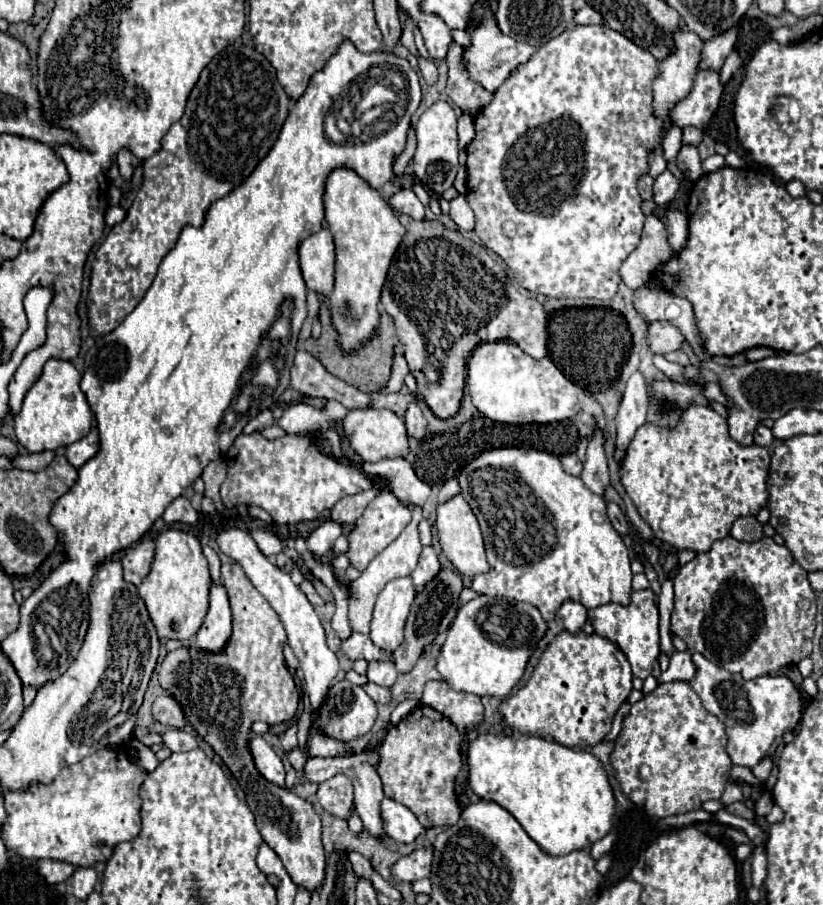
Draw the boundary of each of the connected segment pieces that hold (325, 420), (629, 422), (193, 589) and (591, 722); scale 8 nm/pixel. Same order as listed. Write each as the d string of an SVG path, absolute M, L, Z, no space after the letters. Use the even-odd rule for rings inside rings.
M327 400L327 406L322 409L299 402L283 412L283 416L277 420L277 426L287 434L321 434L333 422L345 418L345 414L347 408L337 400Z
M635 372L629 380L627 380L627 388L617 412L617 448L625 450L631 442L631 438L635 436L635 430L645 424L645 416L647 416L647 384L645 384L645 376L643 372Z
M169 528L161 532L155 542L155 560L151 572L139 586L139 596L145 600L149 616L161 640L177 638L189 642L197 634L209 606L211 576L207 568L207 558L201 550L199 538L183 530Z
M561 632L547 646L531 680L517 694L503 700L501 714L511 732L549 736L555 742L569 746L569 748L589 748L589 746L599 744L605 738L605 734L611 730L617 710L621 708L621 704L627 700L629 692L633 690L631 680L633 680L631 666L629 666L625 654L613 642L609 642L597 634L587 636L581 632L581 634L573 636L569 632Z

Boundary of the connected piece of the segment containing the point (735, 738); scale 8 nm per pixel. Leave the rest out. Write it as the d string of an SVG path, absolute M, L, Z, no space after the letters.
M693 652L693 662L697 672L689 684L699 694L703 706L725 724L727 754L733 764L745 768L757 766L777 736L797 728L803 712L803 700L801 692L787 676L759 676L755 680L743 680L741 674L731 674L725 668L719 668L699 652Z

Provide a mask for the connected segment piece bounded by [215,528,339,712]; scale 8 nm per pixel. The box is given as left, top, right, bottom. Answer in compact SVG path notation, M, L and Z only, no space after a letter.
M245 528L217 530L215 542L225 556L229 556L237 564L241 564L241 568L245 570L245 574L253 582L253 586L269 600L273 610L279 614L279 620L287 630L287 642L301 662L301 670L305 674L305 684L307 684L311 708L313 708L313 712L317 712L317 708L323 704L323 700L329 692L329 686L331 686L331 682L339 670L337 656L325 644L325 632L323 632L323 626L319 622L319 616L315 614L307 596L291 582L291 576L287 572L281 572L275 564L271 564L267 560L267 556L259 550L259 546L255 544L249 530L245 530Z

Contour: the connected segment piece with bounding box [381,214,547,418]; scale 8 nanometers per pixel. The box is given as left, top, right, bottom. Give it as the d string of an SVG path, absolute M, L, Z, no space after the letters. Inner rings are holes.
M399 216L401 224L407 228L407 236L395 252L391 262L383 292L381 306L393 318L399 342L405 344L405 358L411 374L417 380L417 392L423 396L427 406L437 418L451 418L459 412L459 402L463 398L467 360L481 342L513 340L521 350L533 358L547 356L547 314L535 298L523 296L507 278L503 266L499 266L483 246L473 244L457 230L447 230L437 220L417 222L409 216ZM487 308L497 308L487 320ZM449 332L465 332L455 344L449 344Z

